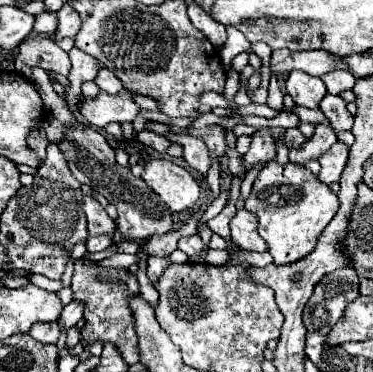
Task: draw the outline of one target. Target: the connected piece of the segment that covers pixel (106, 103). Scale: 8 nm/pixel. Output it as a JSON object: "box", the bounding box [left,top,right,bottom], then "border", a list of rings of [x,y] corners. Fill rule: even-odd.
{"box":[79,89,141,129],"border":[[[125,89],[119,91],[117,95],[107,95],[101,91],[95,99],[85,97],[85,103],[81,105],[79,111],[89,125],[103,129],[111,121],[119,123],[133,121],[135,117],[139,117],[141,107],[135,101],[135,93]]]}

